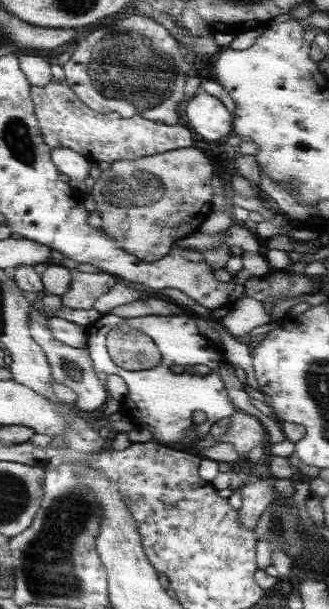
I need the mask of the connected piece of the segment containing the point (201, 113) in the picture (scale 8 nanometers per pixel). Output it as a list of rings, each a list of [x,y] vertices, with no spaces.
[[[201,87],[184,109],[188,127],[208,142],[218,142],[226,137],[234,138],[233,115],[217,98]]]

